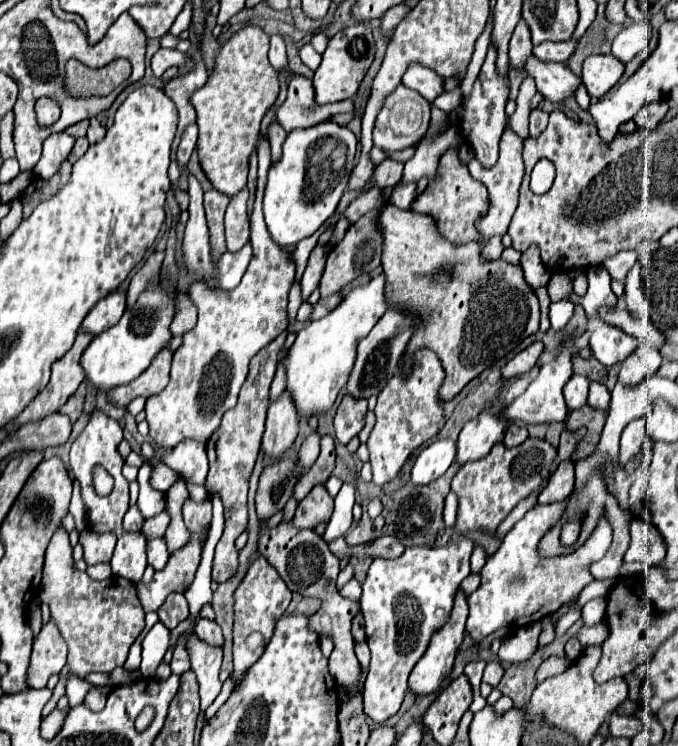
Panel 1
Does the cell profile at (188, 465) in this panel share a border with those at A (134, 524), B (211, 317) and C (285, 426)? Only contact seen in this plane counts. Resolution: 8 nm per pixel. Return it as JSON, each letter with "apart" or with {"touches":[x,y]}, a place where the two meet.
{"A":"apart","B":{"touches":[185,439]},"C":"apart"}

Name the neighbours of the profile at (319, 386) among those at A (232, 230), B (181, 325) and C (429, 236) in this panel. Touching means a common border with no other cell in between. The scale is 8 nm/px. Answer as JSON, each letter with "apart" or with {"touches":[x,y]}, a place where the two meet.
{"A":"apart","B":"apart","C":{"touches":[383,290]}}

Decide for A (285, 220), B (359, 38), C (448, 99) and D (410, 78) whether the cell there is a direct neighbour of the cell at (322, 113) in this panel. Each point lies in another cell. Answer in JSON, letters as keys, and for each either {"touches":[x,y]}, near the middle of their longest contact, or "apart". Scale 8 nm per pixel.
{"A":{"touches":[309,127]},"B":{"touches":[325,103]},"C":"apart","D":"apart"}

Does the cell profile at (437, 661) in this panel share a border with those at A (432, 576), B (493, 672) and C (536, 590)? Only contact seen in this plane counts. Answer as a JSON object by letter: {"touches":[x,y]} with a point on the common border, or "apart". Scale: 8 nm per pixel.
{"A":{"touches":[430,638]},"B":"apart","C":{"touches":[468,613]}}

